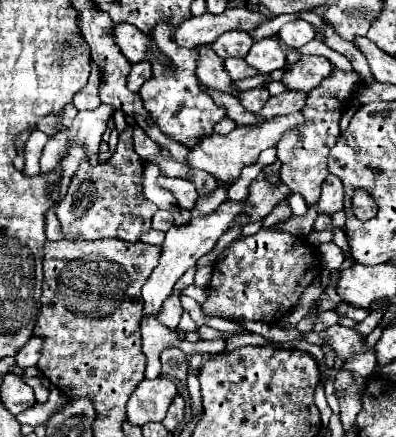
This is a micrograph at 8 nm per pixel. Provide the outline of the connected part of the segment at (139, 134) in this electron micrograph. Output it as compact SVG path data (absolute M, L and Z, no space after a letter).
M134 128L134 148L142 160L148 160L150 156L162 152L162 148L154 140L150 140L142 128Z

